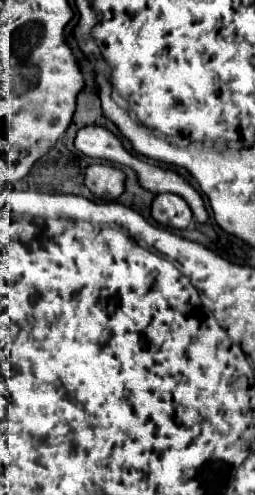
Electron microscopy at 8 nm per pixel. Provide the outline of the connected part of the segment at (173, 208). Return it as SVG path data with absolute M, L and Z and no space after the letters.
M157 194L151 204L151 216L169 228L183 230L191 224L193 214L187 202L177 194Z

